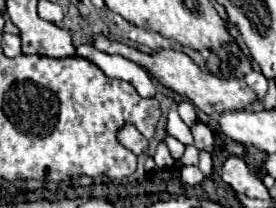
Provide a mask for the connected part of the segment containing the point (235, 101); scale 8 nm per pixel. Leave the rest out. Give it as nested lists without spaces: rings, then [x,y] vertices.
[[[95,35],[93,37],[93,45],[99,49],[99,51],[105,51],[105,53],[117,53],[117,55],[123,55],[131,61],[135,61],[137,65],[145,67],[163,87],[179,93],[181,97],[189,99],[195,107],[199,107],[201,111],[205,111],[207,115],[215,117],[223,111],[229,111],[229,109],[243,109],[247,107],[253,99],[255,99],[255,93],[247,87],[247,83],[243,79],[219,79],[215,77],[213,73],[201,69],[189,55],[185,55],[183,51],[175,51],[175,49],[157,49],[155,53],[145,53],[145,51],[139,51],[135,47],[129,47],[129,45],[123,45],[123,43],[117,43],[117,41],[109,41],[105,35]]]

